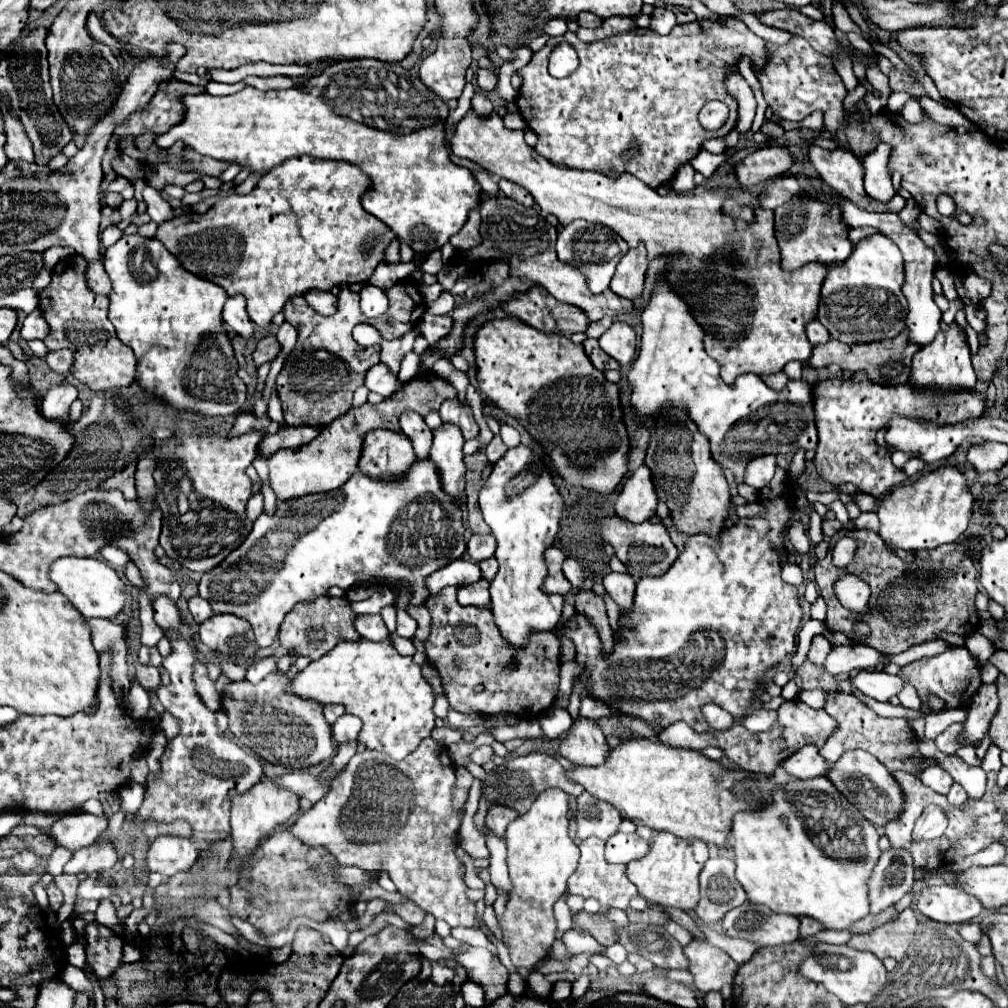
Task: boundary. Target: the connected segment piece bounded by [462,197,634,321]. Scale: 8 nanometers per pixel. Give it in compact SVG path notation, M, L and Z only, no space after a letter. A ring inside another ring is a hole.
M508 197L502 201L484 201L482 203L482 225L480 225L482 245L476 249L462 253L464 259L474 261L508 261L510 263L510 275L516 277L532 277L538 285L548 289L558 301L576 305L584 309L590 321L600 321L602 317L630 313L634 309L634 303L618 297L612 289L606 289L600 295L594 295L588 285L586 277L572 265L566 265L564 261L558 261L556 257L556 227L552 227L546 217L540 215L538 207L524 207Z

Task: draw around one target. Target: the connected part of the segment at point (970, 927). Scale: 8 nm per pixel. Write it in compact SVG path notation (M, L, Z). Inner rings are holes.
M964 923L958 933L960 933L966 941L972 941L972 943L980 941L980 937L982 937L982 929L980 929L978 923Z

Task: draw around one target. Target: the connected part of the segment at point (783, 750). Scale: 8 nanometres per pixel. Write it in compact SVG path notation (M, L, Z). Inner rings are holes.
M792 699L792 701L784 701L778 707L776 723L764 733L750 733L742 725L734 725L732 729L720 731L720 733L714 733L714 731L696 733L694 729L690 729L690 725L686 725L684 721L678 721L660 731L660 741L672 747L684 747L684 749L694 749L694 751L702 751L710 745L720 747L724 755L732 763L738 765L738 769L748 771L748 773L762 773L770 777L782 765L782 761L788 759L792 753L796 753L800 747L804 745L822 747L836 727L838 727L838 721L832 719L824 709L812 709L800 699Z

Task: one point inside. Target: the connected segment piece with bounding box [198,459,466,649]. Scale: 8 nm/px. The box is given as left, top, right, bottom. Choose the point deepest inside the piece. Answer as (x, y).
(341, 538)

